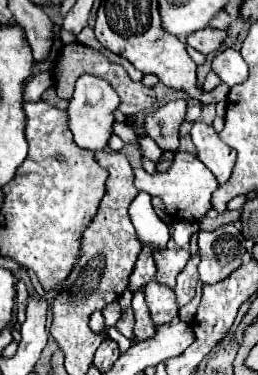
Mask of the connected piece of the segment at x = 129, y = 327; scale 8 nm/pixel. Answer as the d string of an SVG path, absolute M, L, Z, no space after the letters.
M127 308L125 314L121 316L121 320L117 322L117 328L119 328L119 332L125 332L125 336L133 336L133 324L135 324L133 308Z

